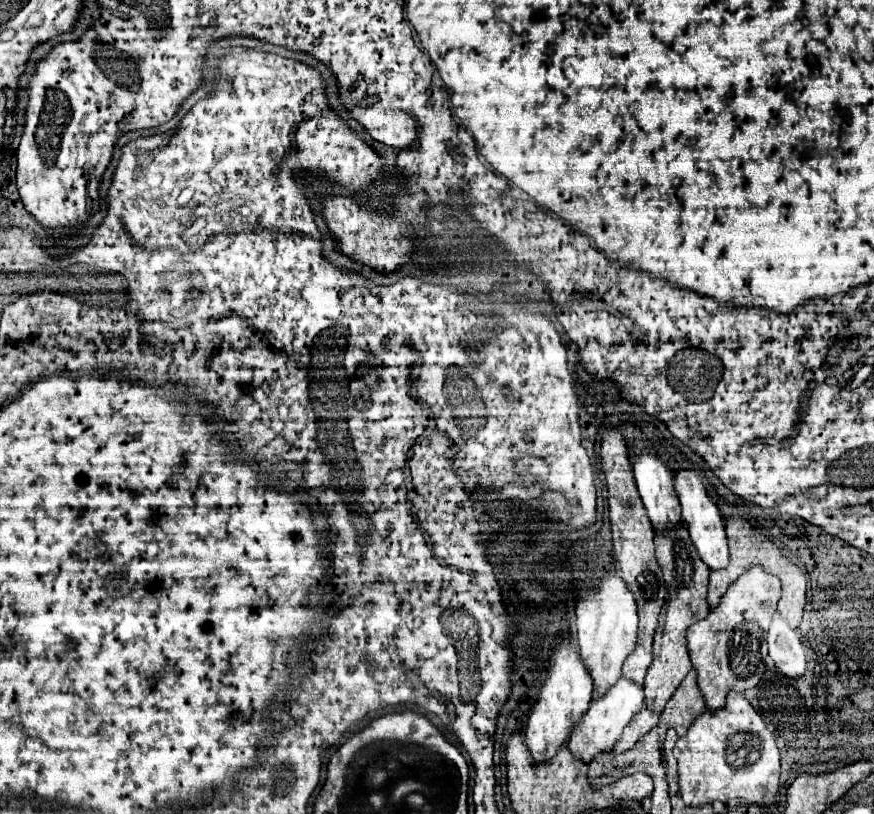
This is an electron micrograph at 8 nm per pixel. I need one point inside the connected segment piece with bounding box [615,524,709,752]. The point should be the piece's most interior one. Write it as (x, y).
(686, 578)

